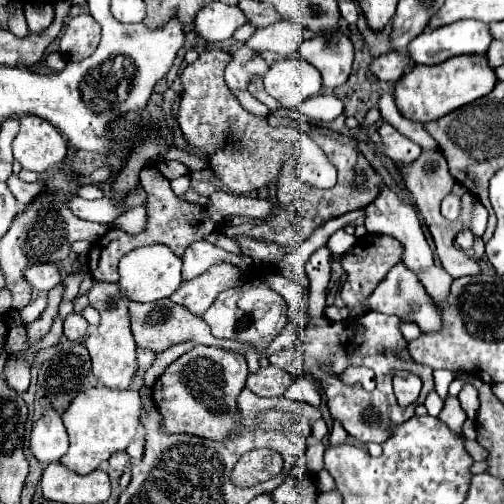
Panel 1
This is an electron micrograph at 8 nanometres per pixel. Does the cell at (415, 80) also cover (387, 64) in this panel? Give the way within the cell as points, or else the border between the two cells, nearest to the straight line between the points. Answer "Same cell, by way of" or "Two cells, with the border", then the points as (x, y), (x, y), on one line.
Two cells, with the border (393, 84), (396, 84), (406, 74), (406, 71), (410, 70), (412, 65), (414, 64)

